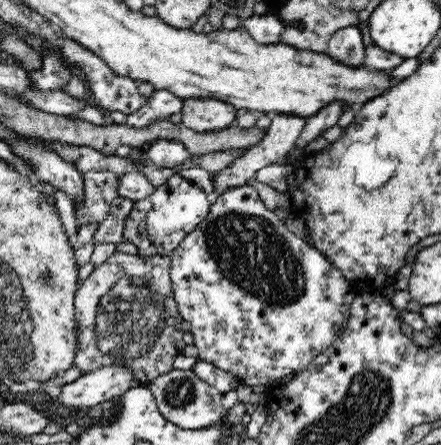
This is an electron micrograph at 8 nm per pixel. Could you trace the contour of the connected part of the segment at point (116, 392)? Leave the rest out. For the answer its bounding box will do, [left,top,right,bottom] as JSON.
[52,364,142,410]

